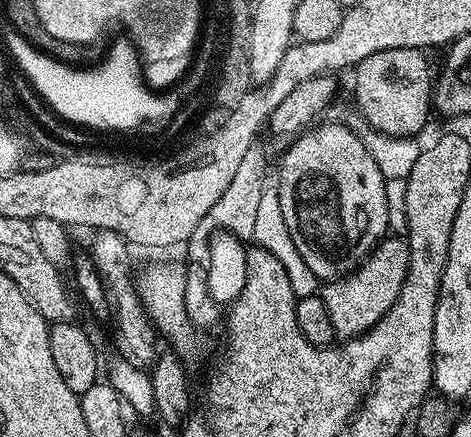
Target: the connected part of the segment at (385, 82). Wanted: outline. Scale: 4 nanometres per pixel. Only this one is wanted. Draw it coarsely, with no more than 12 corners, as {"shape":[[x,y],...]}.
{"shape":[[421,49],[368,55],[354,97],[374,133],[413,138],[432,114]]}

